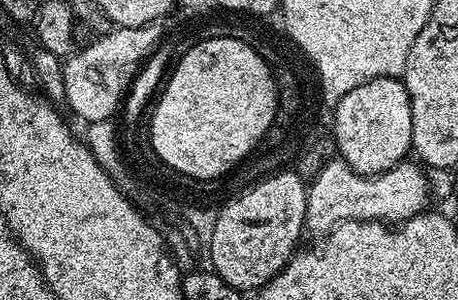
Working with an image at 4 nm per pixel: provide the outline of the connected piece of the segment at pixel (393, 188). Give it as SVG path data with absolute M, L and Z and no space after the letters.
M334 159L327 162L323 171L319 171L319 175L313 178L313 186L305 195L307 199L305 229L317 233L313 235L324 235L331 232L342 221L403 223L415 215L426 212L428 205L425 204L429 201L429 181L425 178L426 170L420 164L417 164L418 166L409 164L402 163L382 173L376 173L373 177L365 177L361 173L356 173L346 161Z

